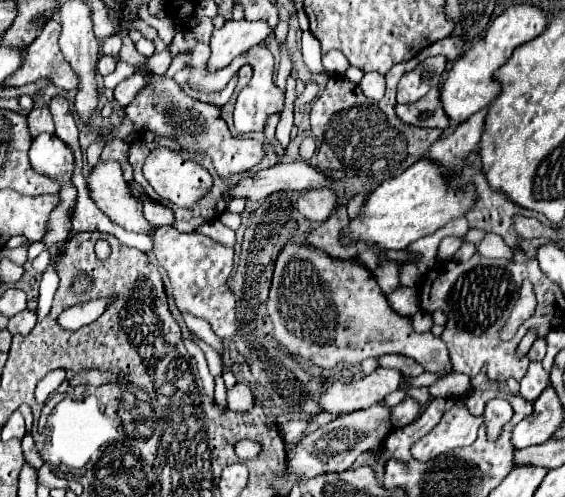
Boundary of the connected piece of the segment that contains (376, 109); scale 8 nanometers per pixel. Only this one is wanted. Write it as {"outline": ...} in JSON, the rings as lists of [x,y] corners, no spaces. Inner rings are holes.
{"outline":[[[332,77],[310,113],[310,129],[318,141],[318,169],[340,169],[346,171],[346,175],[360,175],[380,183],[424,159],[428,147],[440,139],[444,131],[406,125],[396,117],[394,107],[396,87],[388,87],[386,97],[372,101],[346,77]]]}

